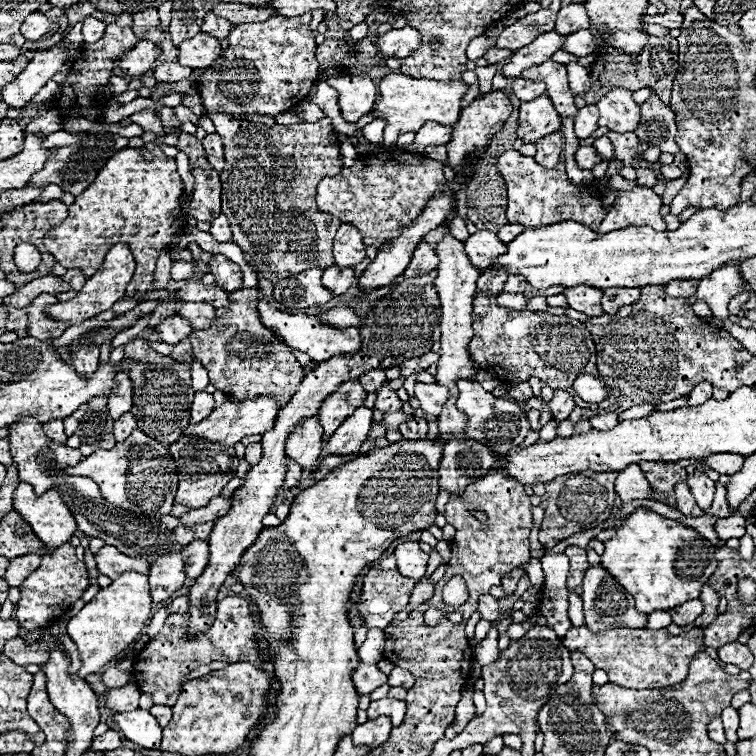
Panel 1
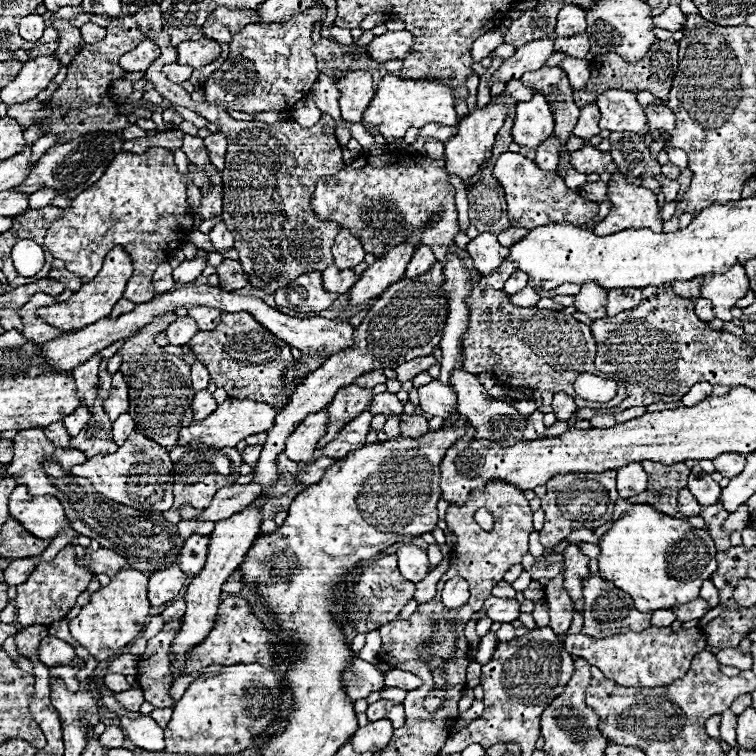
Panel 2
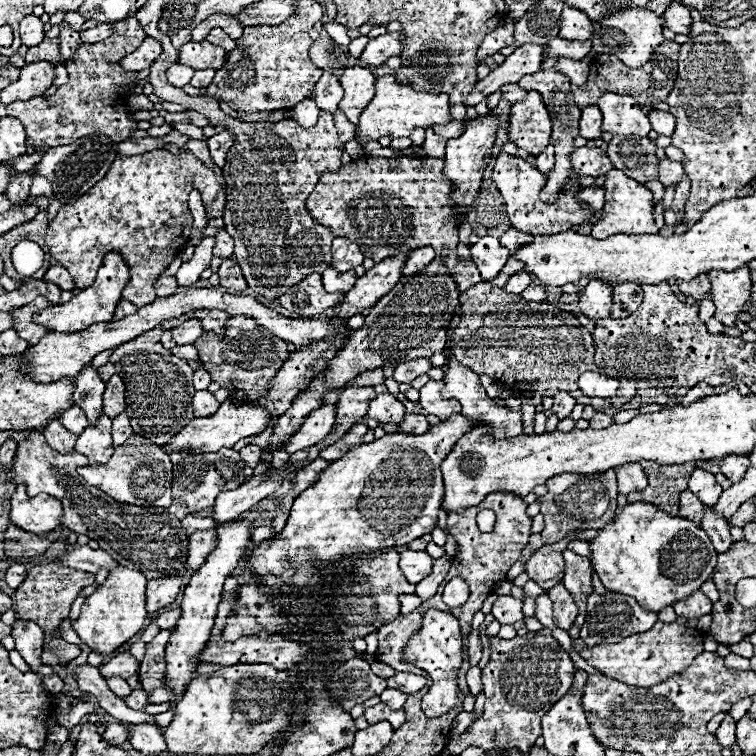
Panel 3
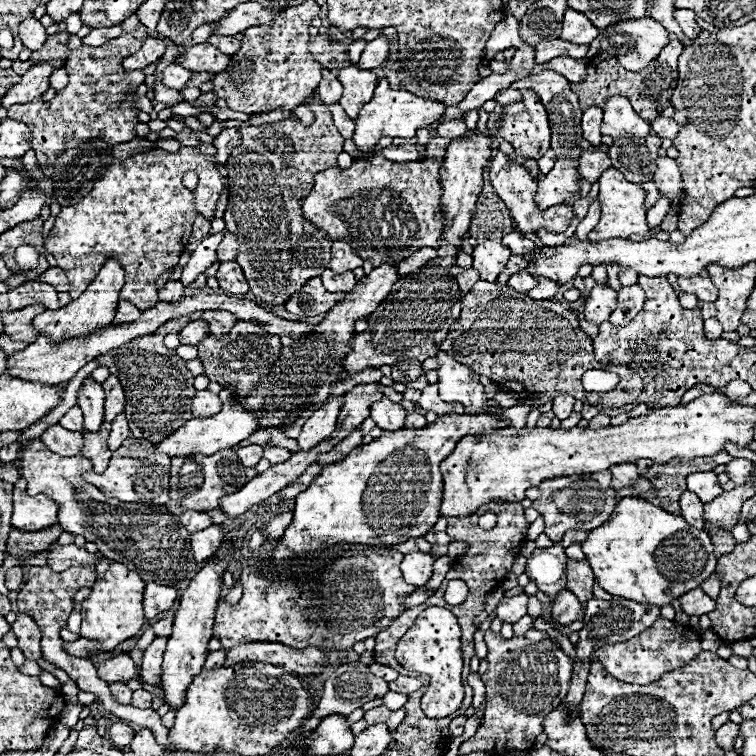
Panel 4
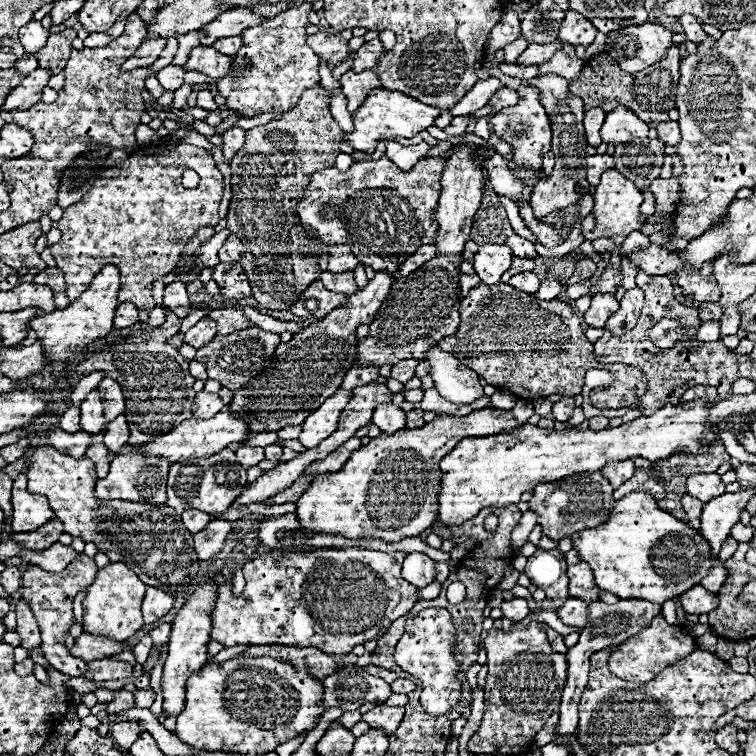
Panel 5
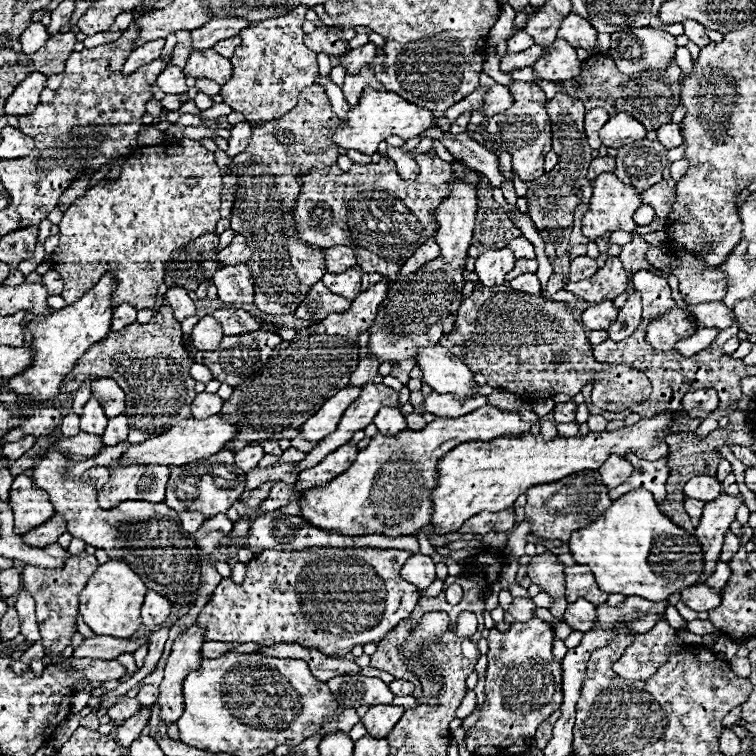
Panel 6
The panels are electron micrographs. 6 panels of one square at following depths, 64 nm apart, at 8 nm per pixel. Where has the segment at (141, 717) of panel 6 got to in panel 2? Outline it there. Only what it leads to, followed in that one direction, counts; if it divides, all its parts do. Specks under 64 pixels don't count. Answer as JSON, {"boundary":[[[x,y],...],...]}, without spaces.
{"boundary":[[[108,726],[104,734],[100,734],[100,742],[106,748],[120,748],[124,742],[124,730],[120,730],[120,726]]]}

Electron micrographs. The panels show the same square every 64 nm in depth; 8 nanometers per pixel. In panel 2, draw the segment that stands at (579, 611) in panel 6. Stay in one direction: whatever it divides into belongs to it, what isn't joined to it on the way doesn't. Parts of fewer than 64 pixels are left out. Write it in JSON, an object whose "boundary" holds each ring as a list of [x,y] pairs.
{"boundary":[[[560,574],[554,580],[550,580],[550,584],[544,588],[546,602],[550,606],[550,628],[556,634],[566,634],[572,624],[572,618],[574,618],[574,606],[572,606],[568,592],[562,586],[562,582],[564,582],[564,578]]]}

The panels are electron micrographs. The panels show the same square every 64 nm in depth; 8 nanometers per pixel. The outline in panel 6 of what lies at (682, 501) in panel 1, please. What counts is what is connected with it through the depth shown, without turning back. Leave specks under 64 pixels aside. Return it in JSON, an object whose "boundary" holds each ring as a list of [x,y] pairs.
{"boundary":[[[686,498],[686,500],[684,500],[684,508],[686,508],[686,512],[688,512],[692,524],[698,526],[698,522],[700,522],[700,518],[702,518],[704,502],[700,502],[700,500],[692,500],[692,498]]]}

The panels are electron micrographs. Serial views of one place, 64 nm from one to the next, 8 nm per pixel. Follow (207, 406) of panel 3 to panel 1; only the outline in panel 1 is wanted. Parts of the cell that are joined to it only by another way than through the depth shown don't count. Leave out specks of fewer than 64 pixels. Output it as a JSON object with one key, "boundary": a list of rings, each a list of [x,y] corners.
{"boundary":[[[196,392],[192,408],[190,408],[190,422],[196,424],[196,422],[204,420],[214,408],[216,408],[216,404],[214,404],[212,394],[208,394],[208,392]]]}

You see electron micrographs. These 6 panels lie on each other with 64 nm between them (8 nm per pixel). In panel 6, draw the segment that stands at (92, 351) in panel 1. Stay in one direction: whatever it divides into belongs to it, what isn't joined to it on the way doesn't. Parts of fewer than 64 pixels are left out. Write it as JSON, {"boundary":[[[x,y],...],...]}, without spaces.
{"boundary":[[[90,398],[88,404],[84,406],[84,414],[80,416],[80,428],[82,428],[82,432],[104,434],[106,422],[108,422],[108,418],[104,414],[104,408],[100,406],[100,402],[96,398]]]}

